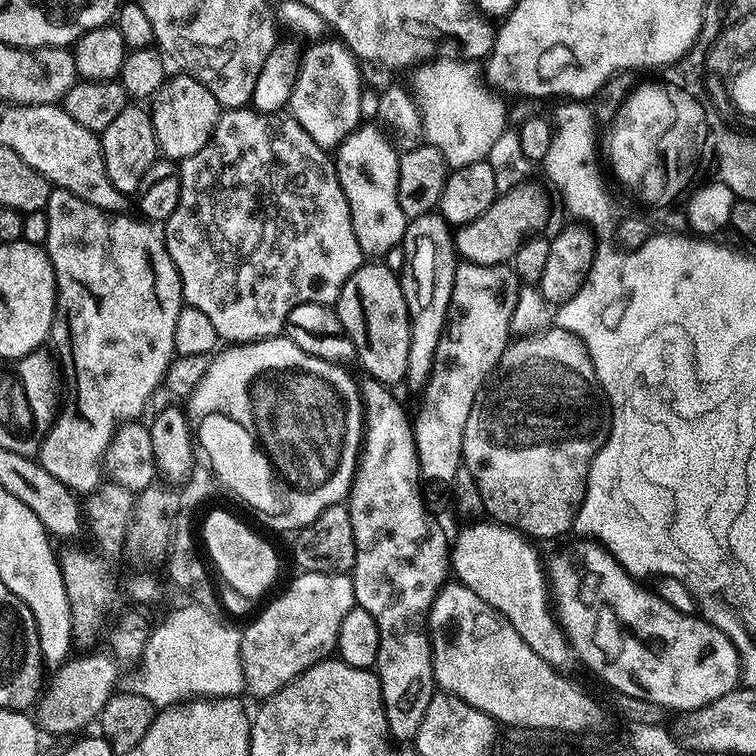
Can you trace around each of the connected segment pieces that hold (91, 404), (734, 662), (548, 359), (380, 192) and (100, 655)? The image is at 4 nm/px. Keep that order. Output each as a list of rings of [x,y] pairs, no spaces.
[[[53,188],[48,206],[44,209],[44,214],[48,219],[48,239],[46,247],[48,257],[54,266],[54,278],[56,279],[56,318],[52,321],[52,330],[50,333],[51,343],[56,343],[54,347],[55,355],[58,357],[58,364],[64,367],[64,376],[68,379],[68,393],[63,393],[62,403],[59,405],[56,418],[52,422],[44,441],[38,453],[40,465],[58,482],[62,482],[67,488],[71,488],[77,494],[87,494],[100,487],[102,483],[102,461],[104,452],[110,446],[112,436],[116,429],[125,422],[135,421],[144,412],[144,407],[148,404],[148,399],[159,389],[164,382],[164,375],[169,365],[172,364],[177,355],[174,346],[174,326],[178,322],[178,314],[182,307],[184,295],[180,285],[180,275],[170,258],[170,254],[164,245],[164,237],[159,231],[156,232],[151,223],[143,219],[128,216],[118,212],[107,212],[98,206],[90,206],[90,202],[82,202],[78,194],[70,194],[61,188]]]
[[[580,538],[573,548],[562,549],[552,561],[547,561],[546,574],[554,589],[559,619],[578,653],[578,660],[580,656],[581,662],[610,687],[617,688],[620,696],[647,697],[670,710],[677,708],[677,713],[687,714],[722,698],[722,694],[733,692],[741,683],[740,655],[723,627],[715,628],[700,620],[699,615],[674,610],[651,587],[643,588],[640,585],[643,583],[631,576],[595,539]]]
[[[549,326],[531,335],[521,335],[513,339],[505,348],[500,361],[496,363],[491,377],[485,380],[484,385],[478,390],[474,398],[474,406],[470,406],[470,418],[466,418],[462,464],[470,468],[478,490],[481,492],[483,511],[495,523],[514,528],[537,541],[552,540],[555,536],[562,535],[563,532],[573,531],[576,515],[580,513],[580,504],[584,500],[584,492],[588,489],[588,471],[592,465],[592,459],[596,457],[600,447],[608,441],[611,429],[612,410],[608,403],[608,394],[604,391],[604,385],[600,383],[600,373],[594,370],[594,362],[590,358],[588,348],[572,332],[567,332],[564,328]]]
[[[372,122],[361,123],[360,127],[348,133],[344,141],[334,150],[338,182],[346,194],[346,202],[350,206],[354,238],[358,238],[358,246],[364,251],[365,257],[384,258],[387,252],[392,252],[395,248],[397,251],[403,245],[409,218],[406,214],[402,214],[402,206],[398,206],[399,161],[400,152],[386,135],[385,129]]]
[[[96,651],[80,654],[84,656],[76,659],[75,657],[69,658],[55,671],[53,676],[56,677],[53,678],[52,685],[49,688],[47,685],[46,693],[39,697],[34,708],[34,719],[45,733],[48,731],[56,736],[69,735],[68,737],[79,733],[84,730],[79,730],[79,728],[86,727],[91,720],[93,723],[99,717],[102,706],[106,706],[113,692],[117,691],[116,679],[122,673],[120,664],[107,651]]]

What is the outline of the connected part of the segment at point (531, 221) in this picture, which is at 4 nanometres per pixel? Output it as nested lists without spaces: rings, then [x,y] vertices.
[[[530,185],[503,191],[482,215],[455,229],[453,244],[461,259],[471,264],[496,265],[509,263],[515,257],[524,241],[535,235],[548,218],[548,200],[543,190]]]

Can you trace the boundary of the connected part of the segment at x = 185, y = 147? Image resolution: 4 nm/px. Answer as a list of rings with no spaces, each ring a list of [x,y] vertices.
[[[179,74],[173,78],[165,79],[155,96],[151,97],[150,115],[154,134],[156,135],[156,147],[167,159],[173,162],[185,160],[187,156],[198,154],[202,146],[212,137],[216,129],[216,123],[222,111],[219,102],[198,82],[193,76]]]

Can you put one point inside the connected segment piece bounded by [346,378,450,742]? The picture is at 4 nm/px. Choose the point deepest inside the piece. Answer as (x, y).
(402, 561)

